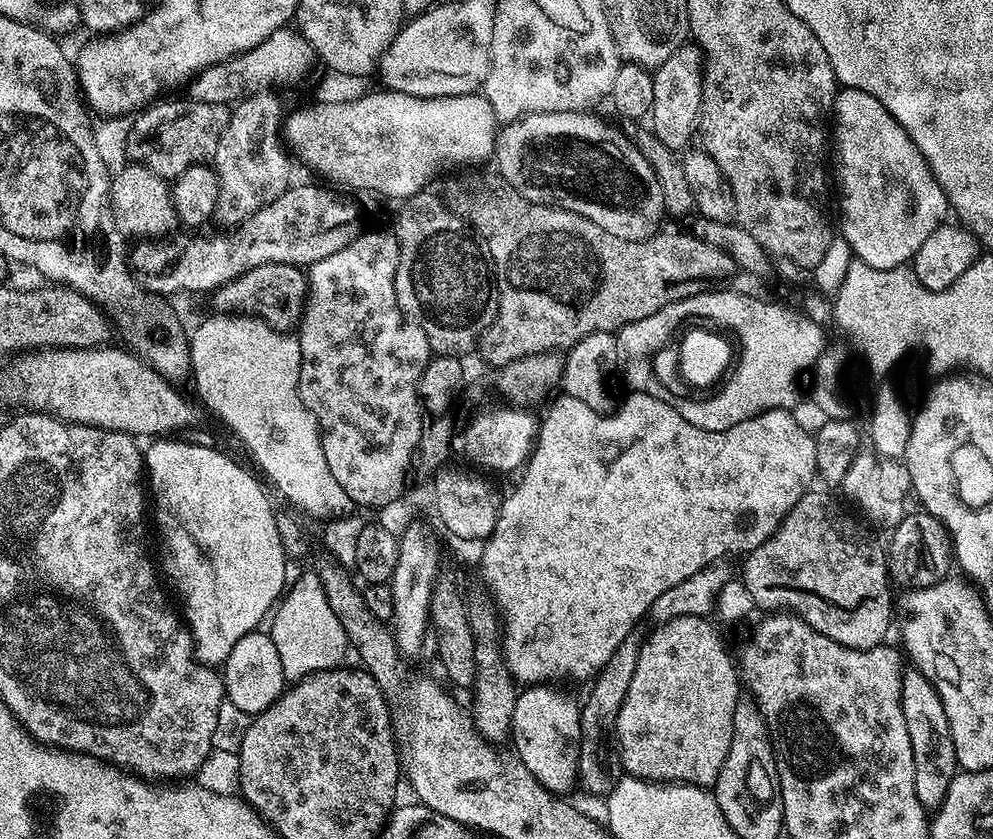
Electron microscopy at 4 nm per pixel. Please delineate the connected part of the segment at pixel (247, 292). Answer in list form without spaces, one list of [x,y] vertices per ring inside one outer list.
[[[264,265],[250,268],[236,280],[222,285],[214,292],[216,297],[215,311],[220,314],[255,314],[265,320],[272,328],[281,330],[293,327],[292,312],[299,313],[302,308],[301,293],[305,291],[306,276],[299,267],[290,265]]]

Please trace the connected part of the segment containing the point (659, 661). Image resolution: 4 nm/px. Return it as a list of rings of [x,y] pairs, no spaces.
[[[674,617],[672,620],[663,621],[658,628],[654,627],[647,633],[647,639],[641,646],[638,654],[637,666],[634,676],[630,681],[630,688],[626,692],[625,701],[622,702],[620,712],[616,718],[614,740],[620,743],[618,749],[619,767],[627,775],[636,777],[637,780],[649,782],[667,782],[670,784],[694,784],[697,788],[707,789],[715,785],[718,774],[722,770],[722,762],[726,762],[726,754],[730,754],[730,742],[734,738],[734,706],[742,695],[742,680],[738,675],[738,664],[732,661],[720,632],[711,624],[712,620],[705,617]]]

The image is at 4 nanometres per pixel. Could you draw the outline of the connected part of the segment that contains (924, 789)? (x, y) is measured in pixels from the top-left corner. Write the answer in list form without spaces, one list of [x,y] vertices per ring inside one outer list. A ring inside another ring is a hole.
[[[905,671],[902,675],[902,718],[906,718],[906,734],[910,734],[911,750],[914,755],[915,797],[925,811],[934,812],[946,798],[946,790],[958,771],[954,742],[950,734],[950,722],[946,722],[946,710],[938,690],[921,672]]]

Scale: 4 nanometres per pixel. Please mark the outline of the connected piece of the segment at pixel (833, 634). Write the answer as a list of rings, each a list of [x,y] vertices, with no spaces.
[[[809,490],[805,492],[804,497],[788,511],[786,518],[780,523],[778,531],[766,542],[762,542],[762,546],[758,546],[752,552],[747,553],[745,560],[748,561],[744,564],[742,579],[746,584],[747,590],[750,590],[750,595],[757,609],[787,610],[789,613],[795,614],[799,616],[800,619],[805,620],[814,630],[818,630],[824,636],[829,636],[831,640],[847,648],[879,648],[885,643],[884,635],[887,634],[888,627],[890,627],[891,624],[893,627],[894,624],[894,592],[892,596],[892,588],[888,585],[888,582],[890,583],[890,575],[885,545],[883,543],[880,545],[879,542],[863,528],[865,525],[861,523],[855,515],[852,517],[834,497],[827,496],[824,492],[816,491],[817,490]]]

